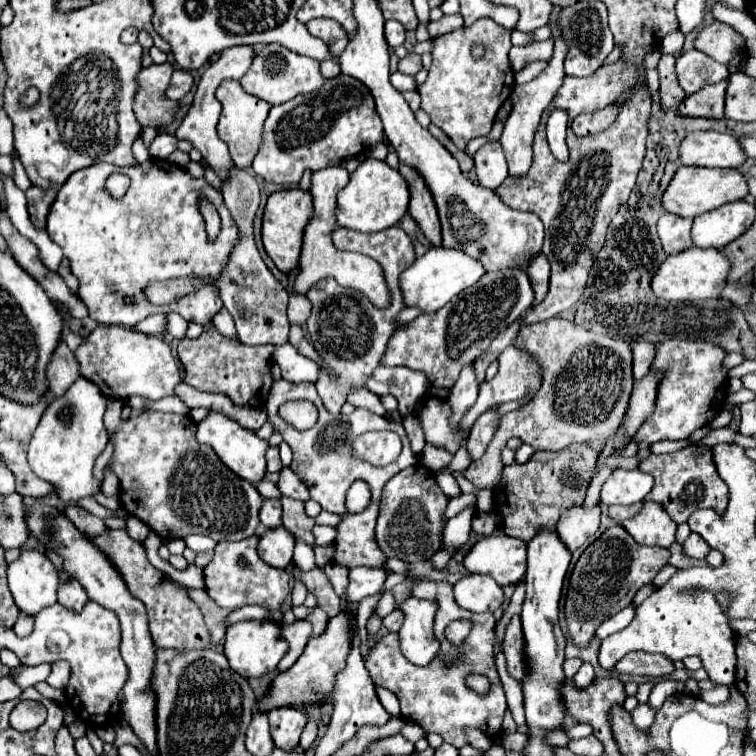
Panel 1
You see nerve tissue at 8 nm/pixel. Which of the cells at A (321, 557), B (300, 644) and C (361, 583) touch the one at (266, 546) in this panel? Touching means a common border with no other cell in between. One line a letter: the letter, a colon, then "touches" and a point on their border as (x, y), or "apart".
A: apart
B: apart
C: apart

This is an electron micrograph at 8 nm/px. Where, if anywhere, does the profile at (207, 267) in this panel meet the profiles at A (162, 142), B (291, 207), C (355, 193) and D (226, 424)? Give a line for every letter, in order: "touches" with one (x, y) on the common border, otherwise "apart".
A: touches (159, 157)
B: apart
C: apart
D: apart

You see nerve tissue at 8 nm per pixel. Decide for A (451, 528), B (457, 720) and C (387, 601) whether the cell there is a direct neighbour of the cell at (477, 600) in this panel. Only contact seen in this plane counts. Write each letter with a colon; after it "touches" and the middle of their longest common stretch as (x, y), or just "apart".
A: apart
B: touches (466, 608)
C: apart

